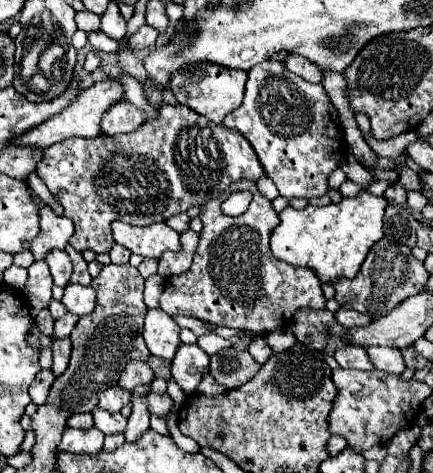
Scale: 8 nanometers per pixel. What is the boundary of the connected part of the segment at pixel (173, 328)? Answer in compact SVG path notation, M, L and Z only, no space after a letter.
M148 310L144 320L144 340L152 356L172 360L180 346L180 326L162 310Z

